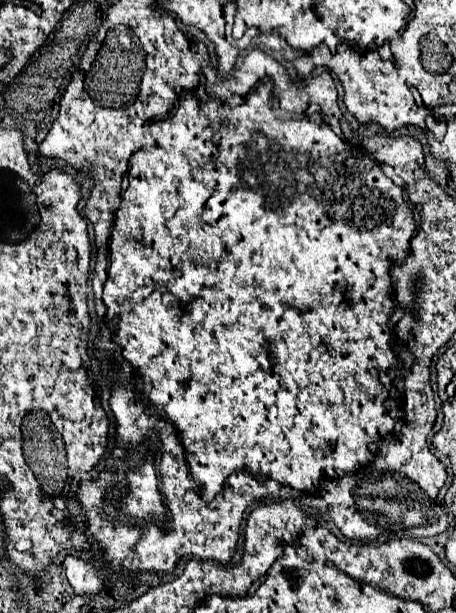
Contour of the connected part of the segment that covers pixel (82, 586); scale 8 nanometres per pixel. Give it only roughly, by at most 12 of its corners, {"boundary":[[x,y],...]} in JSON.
{"boundary":[[66,557],[64,569],[78,595],[106,587],[100,569],[82,557]]}

